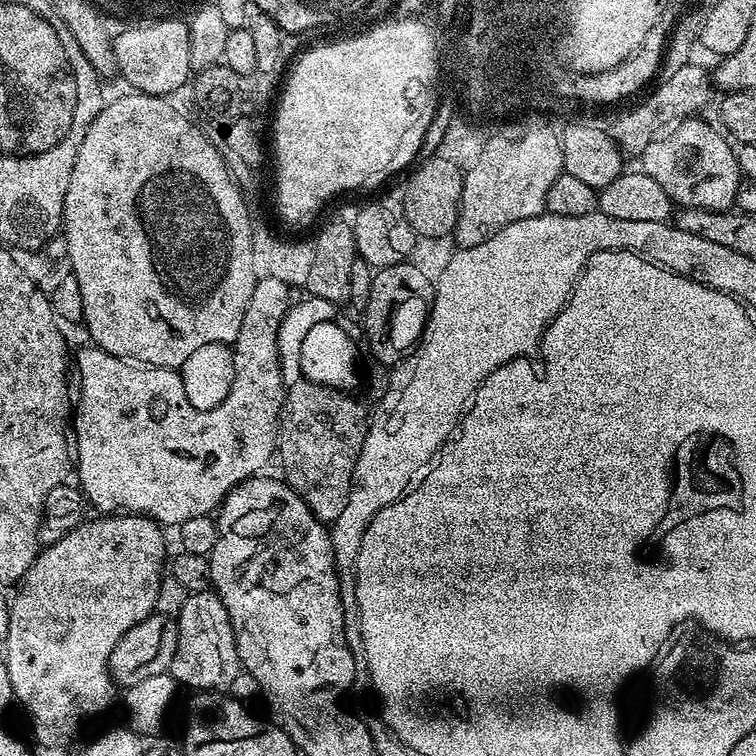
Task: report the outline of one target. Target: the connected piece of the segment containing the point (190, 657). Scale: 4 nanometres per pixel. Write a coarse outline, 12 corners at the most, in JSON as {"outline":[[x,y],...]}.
{"outline":[[215,591],[186,598],[170,673],[220,690],[242,665]]}

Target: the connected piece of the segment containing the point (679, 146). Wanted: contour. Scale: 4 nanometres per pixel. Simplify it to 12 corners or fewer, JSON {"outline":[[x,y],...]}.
{"outline":[[682,120],[638,160],[673,205],[726,212],[742,179],[723,131]]}

